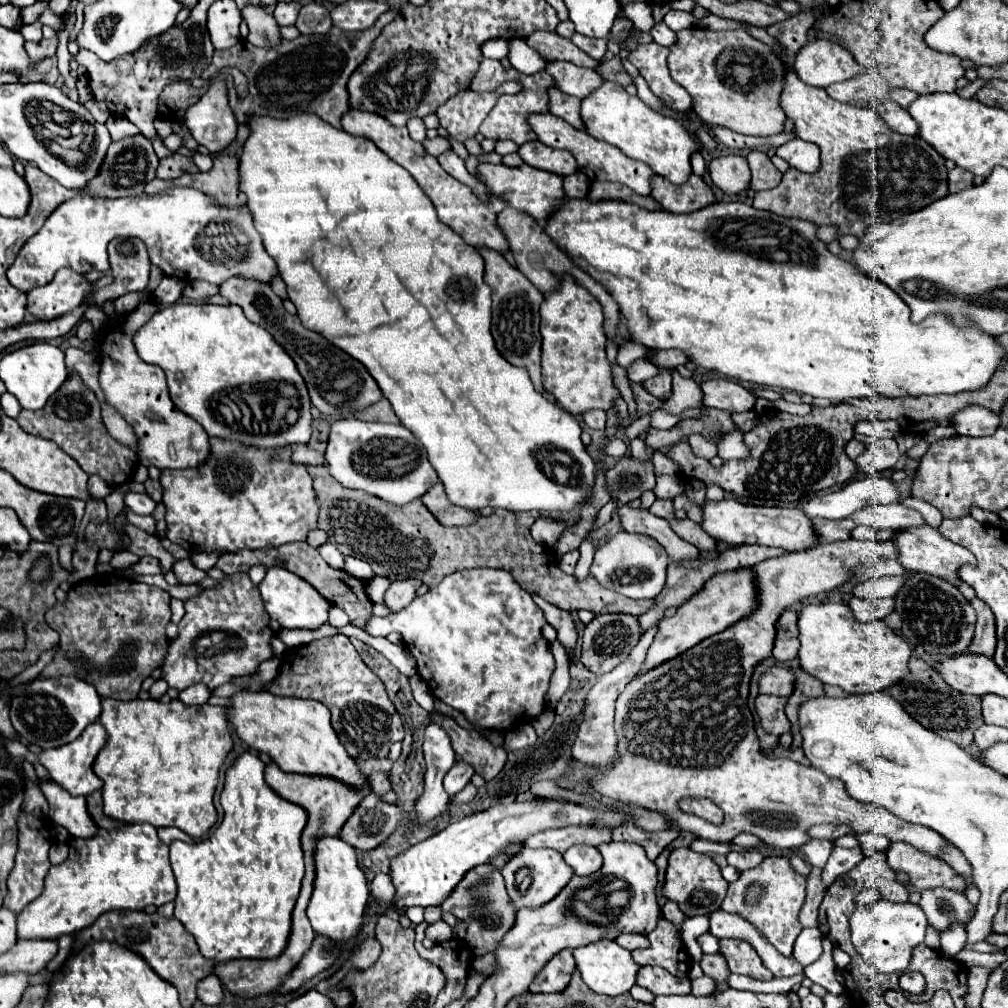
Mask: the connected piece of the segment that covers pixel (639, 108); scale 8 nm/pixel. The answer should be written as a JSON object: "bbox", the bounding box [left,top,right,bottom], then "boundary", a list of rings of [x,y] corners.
{"bbox":[582,81,702,185],"boundary":[[[606,81],[582,101],[582,119],[592,137],[618,147],[630,159],[644,161],[656,175],[676,185],[682,185],[692,175],[690,157],[702,149],[698,139],[676,119],[650,109],[642,99],[628,95],[624,87],[614,81]]]}

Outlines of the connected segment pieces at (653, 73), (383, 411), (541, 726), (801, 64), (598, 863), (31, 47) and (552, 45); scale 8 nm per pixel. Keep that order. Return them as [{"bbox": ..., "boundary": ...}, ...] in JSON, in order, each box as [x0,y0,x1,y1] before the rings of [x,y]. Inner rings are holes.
[{"bbox":[630,43,692,113],"boundary":[[[642,43],[630,55],[630,63],[638,69],[638,73],[646,79],[650,91],[664,101],[664,105],[676,113],[692,111],[692,97],[672,81],[668,67],[666,67],[668,49],[660,47],[658,43]]]},{"bbox":[354,399,398,423],"boundary":[[[380,399],[378,403],[366,407],[364,411],[354,411],[354,417],[360,421],[380,421],[380,423],[398,423],[390,403],[386,399]]]},{"bbox":[532,709,555,736],"boundary":[[[545,709],[534,721],[532,721],[532,727],[536,729],[538,736],[544,735],[546,731],[552,726],[555,718],[555,712],[550,709]]]},{"bbox":[794,39,866,87],"boundary":[[[810,39],[806,47],[798,51],[794,69],[798,77],[812,87],[828,87],[866,71],[844,47],[822,39]]]},{"bbox":[564,847,602,877],"boundary":[[[570,847],[564,853],[564,861],[572,867],[574,875],[588,877],[602,867],[602,859],[596,847]]]},{"bbox":[26,33,58,63],"boundary":[[[58,33],[52,37],[52,39],[42,39],[38,43],[26,43],[26,51],[32,59],[32,63],[36,63],[38,59],[46,59],[46,57],[54,57],[56,55],[56,49],[58,49]]]},{"bbox":[526,31,600,69],"boundary":[[[534,31],[530,37],[526,37],[526,43],[550,61],[570,61],[578,67],[592,67],[592,69],[600,65],[598,61],[588,59],[588,55],[584,55],[574,43],[552,31]]]}]

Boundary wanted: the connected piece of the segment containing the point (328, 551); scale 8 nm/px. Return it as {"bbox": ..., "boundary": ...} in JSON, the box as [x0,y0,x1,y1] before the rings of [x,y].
{"bbox":[318,543,344,569],"boundary":[[[332,543],[322,545],[322,547],[318,549],[318,553],[324,557],[324,561],[326,561],[330,567],[334,567],[334,569],[344,569],[344,555],[342,555],[336,547],[332,547]]]}

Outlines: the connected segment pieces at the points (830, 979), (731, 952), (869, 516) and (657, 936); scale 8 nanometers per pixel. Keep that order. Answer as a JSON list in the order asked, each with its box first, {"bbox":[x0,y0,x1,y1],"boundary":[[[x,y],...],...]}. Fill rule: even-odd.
[{"bbox":[804,937,846,995],"boundary":[[[824,937],[822,941],[822,947],[824,947],[824,953],[820,955],[820,959],[816,959],[814,963],[810,963],[808,967],[804,967],[804,973],[806,977],[812,981],[812,983],[818,983],[822,985],[828,993],[832,995],[842,995],[846,993],[846,987],[836,979],[838,977],[838,969],[836,969],[836,963],[832,959],[832,941],[828,937]]]},{"bbox":[720,939,774,979],"boundary":[[[720,939],[720,953],[724,955],[732,973],[742,973],[754,979],[774,979],[750,943],[738,939]]]},{"bbox":[852,503,926,531],"boundary":[[[902,503],[864,507],[856,511],[852,519],[856,521],[856,525],[866,525],[872,529],[894,529],[894,531],[920,527],[926,523],[916,509],[908,509]]]},{"bbox":[632,917,690,977],"boundary":[[[660,917],[658,927],[648,935],[650,947],[632,951],[632,957],[640,965],[658,965],[672,975],[688,977],[690,955],[680,939],[680,931],[674,923]]]}]

